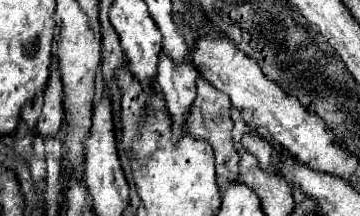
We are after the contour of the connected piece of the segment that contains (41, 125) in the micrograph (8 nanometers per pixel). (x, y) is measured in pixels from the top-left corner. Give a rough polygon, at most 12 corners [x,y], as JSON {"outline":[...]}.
{"outline":[[51,64],[43,114],[37,132],[55,138],[63,124],[61,76]]}

